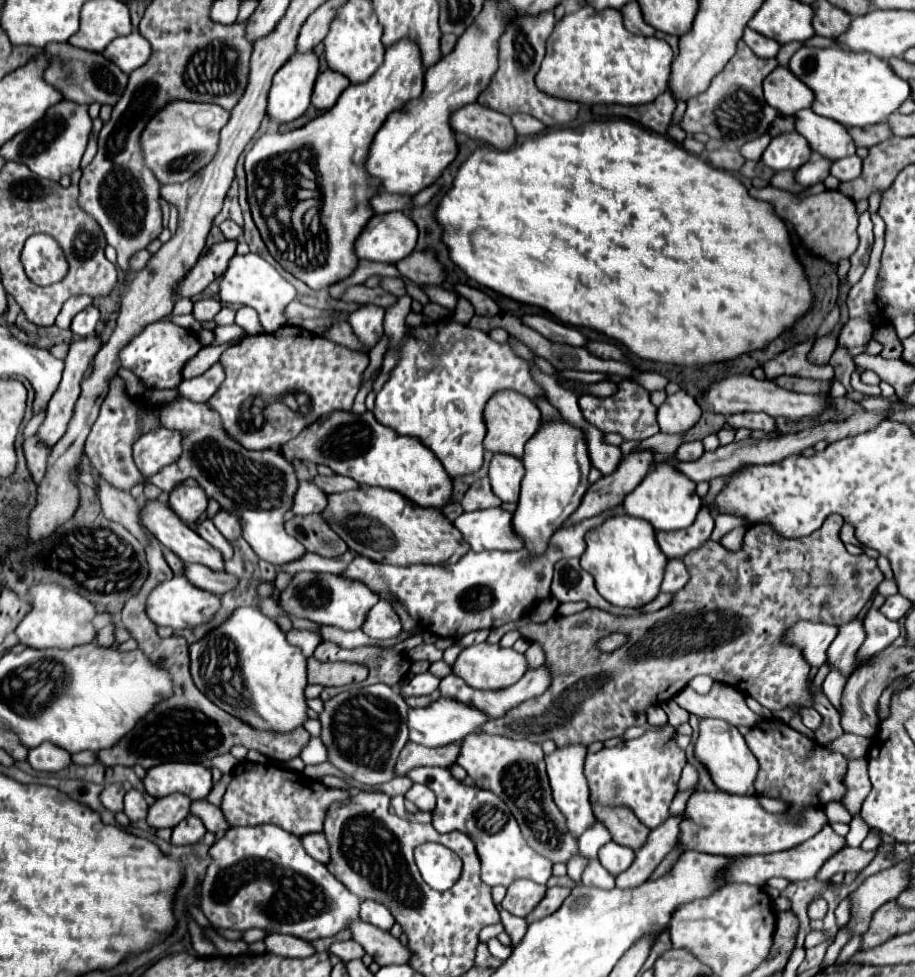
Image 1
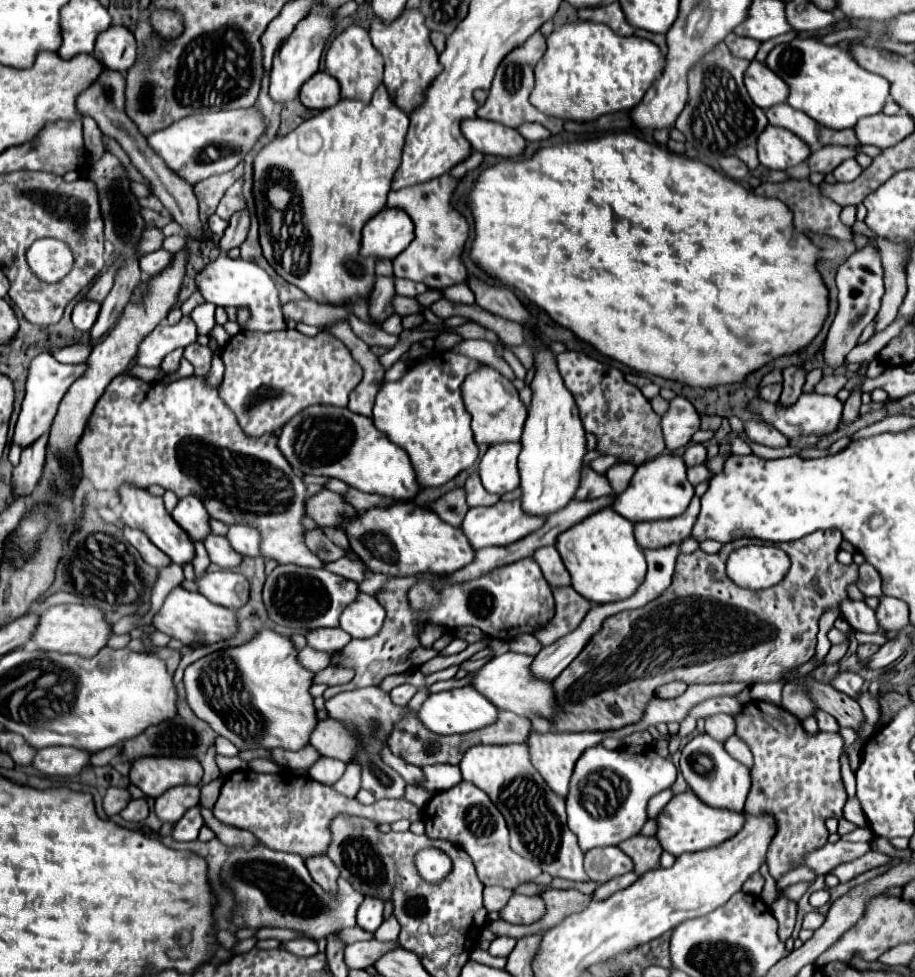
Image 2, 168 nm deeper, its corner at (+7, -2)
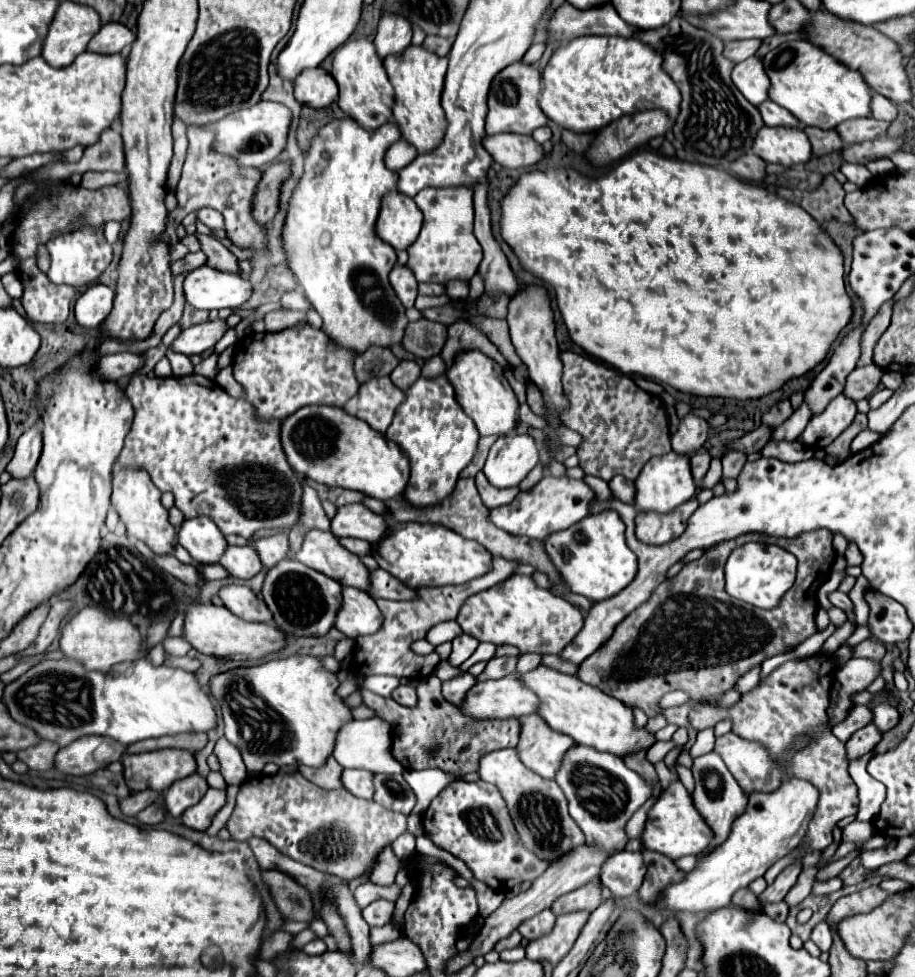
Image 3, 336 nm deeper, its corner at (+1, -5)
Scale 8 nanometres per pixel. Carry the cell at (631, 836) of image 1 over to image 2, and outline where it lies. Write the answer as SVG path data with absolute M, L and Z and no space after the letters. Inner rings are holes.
M633 835L627 841L621 841L621 851L627 853L633 863L635 863L635 871L639 875L643 875L645 871L657 869L659 867L659 855L661 855L661 845L657 841L657 837L647 837L647 835Z

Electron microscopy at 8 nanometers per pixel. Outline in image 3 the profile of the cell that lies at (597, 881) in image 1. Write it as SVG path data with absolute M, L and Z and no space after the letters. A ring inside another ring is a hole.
M505 748L505 750L495 750L489 752L481 758L481 768L479 774L485 782L495 784L511 812L513 824L521 836L521 842L525 844L527 850L535 852L543 860L555 860L569 852L571 848L579 846L585 842L583 832L575 824L575 820L567 812L567 800L557 786L557 782L549 782L541 778L539 774L531 772L517 756L515 748Z

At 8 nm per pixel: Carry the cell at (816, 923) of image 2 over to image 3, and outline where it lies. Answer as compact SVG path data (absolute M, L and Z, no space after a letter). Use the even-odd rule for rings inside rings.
M819 922L813 928L811 940L821 948L821 952L829 952L829 948L831 948L831 932L829 932L829 928L827 928L825 922Z

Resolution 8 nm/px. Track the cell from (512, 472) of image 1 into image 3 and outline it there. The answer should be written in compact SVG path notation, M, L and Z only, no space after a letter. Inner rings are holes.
M507 434L497 438L491 446L487 462L485 462L485 476L497 488L517 486L539 462L539 450L535 440L529 434Z

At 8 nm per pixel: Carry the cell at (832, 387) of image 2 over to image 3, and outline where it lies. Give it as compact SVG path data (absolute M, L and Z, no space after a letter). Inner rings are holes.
M869 364L863 368L855 368L849 376L847 376L847 384L845 384L845 396L849 396L851 400L861 400L861 398L869 398L875 388L881 382L883 376L883 368L879 368L877 364Z

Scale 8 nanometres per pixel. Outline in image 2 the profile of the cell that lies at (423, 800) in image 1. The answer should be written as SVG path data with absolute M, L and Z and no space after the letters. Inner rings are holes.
M253 769L233 771L225 777L221 787L221 795L213 807L213 815L219 821L225 821L231 827L251 831L261 843L271 849L297 853L303 857L325 853L331 841L329 823L337 813L349 813L367 817L375 823L395 823L399 819L417 821L421 817L419 807L409 803L407 799L389 801L381 799L373 805L363 805L357 799L339 795L333 787L313 781L309 777L299 777L293 773L255 773Z

